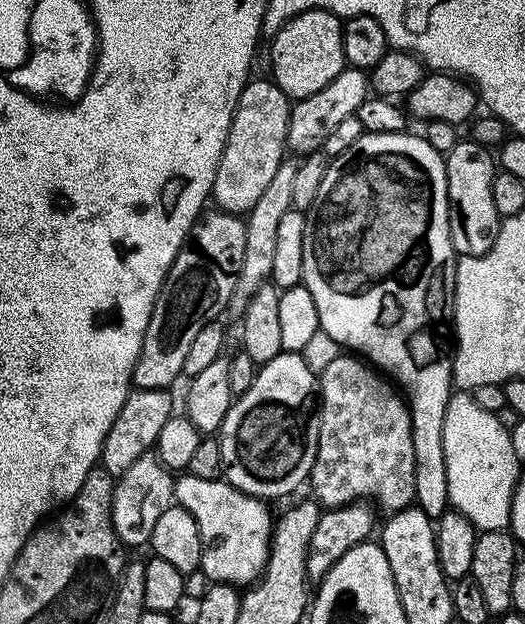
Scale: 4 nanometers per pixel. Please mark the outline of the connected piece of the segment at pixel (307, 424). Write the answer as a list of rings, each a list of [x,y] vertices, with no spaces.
[[[284,352],[273,356],[273,360],[262,363],[255,371],[255,379],[253,384],[249,384],[249,392],[238,395],[232,401],[229,412],[225,416],[225,420],[219,425],[217,437],[221,444],[221,460],[223,461],[223,478],[230,486],[236,486],[241,492],[251,494],[254,498],[262,498],[264,500],[272,500],[271,498],[283,498],[286,494],[291,494],[299,485],[306,483],[311,477],[311,469],[315,463],[317,456],[317,448],[319,447],[319,407],[321,399],[319,397],[319,383],[317,376],[309,368],[309,364],[305,364],[302,353]]]

